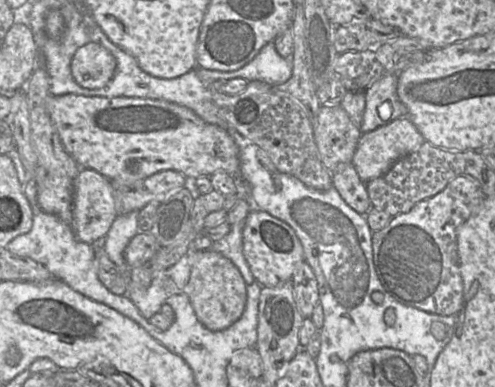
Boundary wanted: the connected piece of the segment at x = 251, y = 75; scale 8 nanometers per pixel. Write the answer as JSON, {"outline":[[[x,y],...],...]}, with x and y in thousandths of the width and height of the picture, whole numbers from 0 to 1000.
{"outline":[[[543,109],[505,163],[461,189],[469,189],[469,204],[491,202],[501,212],[529,209],[545,220],[570,217],[590,194],[590,147],[568,147],[554,109]]]}

